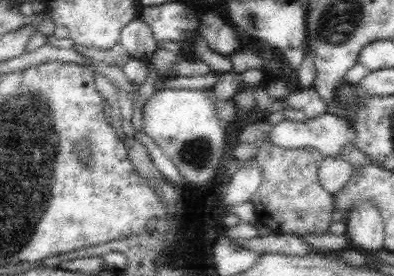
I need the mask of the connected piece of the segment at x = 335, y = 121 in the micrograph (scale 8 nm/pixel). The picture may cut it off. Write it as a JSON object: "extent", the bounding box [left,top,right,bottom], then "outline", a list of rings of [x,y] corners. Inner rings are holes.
{"extent":[268,112,357,158],"outline":[[[325,112],[317,117],[307,118],[304,122],[284,118],[274,125],[273,131],[269,133],[268,142],[270,147],[276,149],[297,150],[301,147],[313,147],[325,158],[341,156],[341,149],[347,143],[355,145],[355,139],[357,132],[353,124],[349,124],[346,118]]]}

